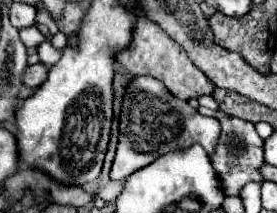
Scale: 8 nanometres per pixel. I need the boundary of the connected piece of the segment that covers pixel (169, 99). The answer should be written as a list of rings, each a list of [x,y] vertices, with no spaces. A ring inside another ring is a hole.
[[[136,77],[128,85],[124,95],[120,117],[120,143],[110,171],[110,179],[126,179],[134,171],[140,171],[142,167],[156,161],[160,155],[166,155],[174,149],[188,149],[194,143],[200,143],[208,153],[212,153],[218,137],[218,119],[200,115],[186,101],[170,95],[166,87],[162,87],[162,83],[158,83],[154,77]]]

